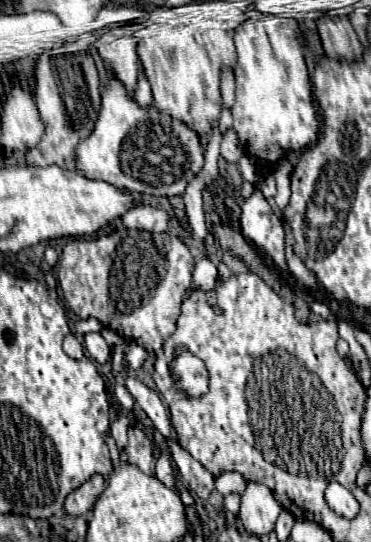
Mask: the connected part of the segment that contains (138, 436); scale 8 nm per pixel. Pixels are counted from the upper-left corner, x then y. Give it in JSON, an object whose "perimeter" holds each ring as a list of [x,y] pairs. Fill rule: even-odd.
{"perimeter":[[[130,428],[128,430],[128,448],[120,452],[121,460],[128,464],[138,466],[146,474],[154,474],[154,454],[152,454],[152,440],[140,430],[140,428]]]}

